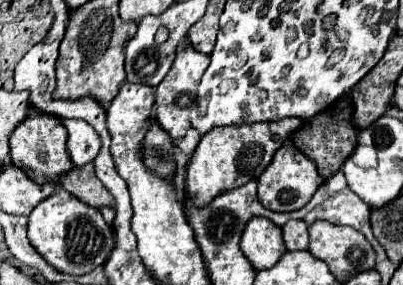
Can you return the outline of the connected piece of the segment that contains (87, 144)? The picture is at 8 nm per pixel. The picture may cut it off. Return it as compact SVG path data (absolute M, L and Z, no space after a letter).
M63 120L63 126L69 132L67 150L73 158L79 158L79 166L85 166L95 160L101 148L101 138L93 126L83 120Z

